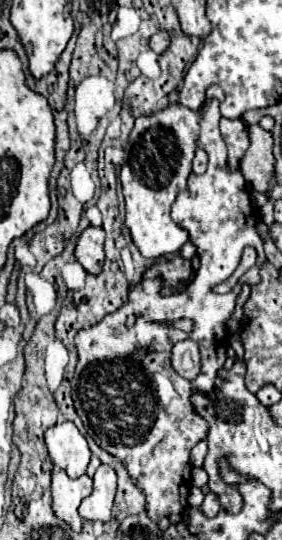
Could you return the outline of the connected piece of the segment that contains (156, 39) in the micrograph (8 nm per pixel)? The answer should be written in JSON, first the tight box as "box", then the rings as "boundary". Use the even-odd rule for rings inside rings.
{"box":[150,30,170,54],"boundary":[[[158,30],[152,38],[150,38],[150,48],[156,52],[156,54],[162,54],[166,48],[168,48],[168,42],[170,42],[170,36],[166,30]]]}

